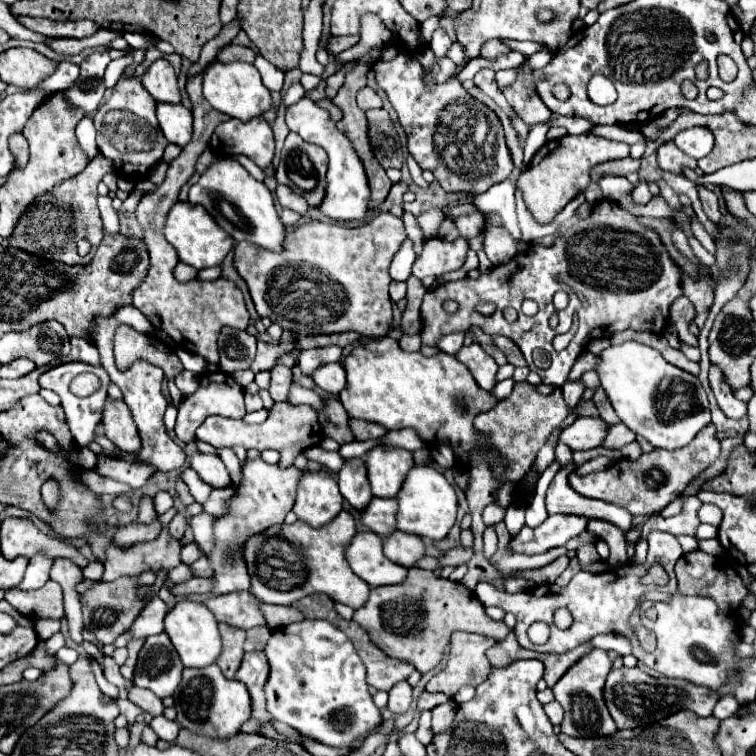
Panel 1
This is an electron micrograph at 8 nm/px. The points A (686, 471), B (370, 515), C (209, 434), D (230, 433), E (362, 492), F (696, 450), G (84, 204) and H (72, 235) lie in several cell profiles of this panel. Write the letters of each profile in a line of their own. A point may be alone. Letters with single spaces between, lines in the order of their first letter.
A F
B
C D
E
G H

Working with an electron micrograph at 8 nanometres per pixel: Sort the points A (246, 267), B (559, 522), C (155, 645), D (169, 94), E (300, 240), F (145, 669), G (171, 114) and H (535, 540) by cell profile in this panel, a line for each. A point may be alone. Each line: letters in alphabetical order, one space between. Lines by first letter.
A E
B H
C F
D
G

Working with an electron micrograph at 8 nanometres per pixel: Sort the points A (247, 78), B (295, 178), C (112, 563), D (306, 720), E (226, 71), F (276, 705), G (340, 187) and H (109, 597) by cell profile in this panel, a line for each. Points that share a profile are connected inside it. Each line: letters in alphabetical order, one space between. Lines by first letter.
A E
B
C
D F
G
H

